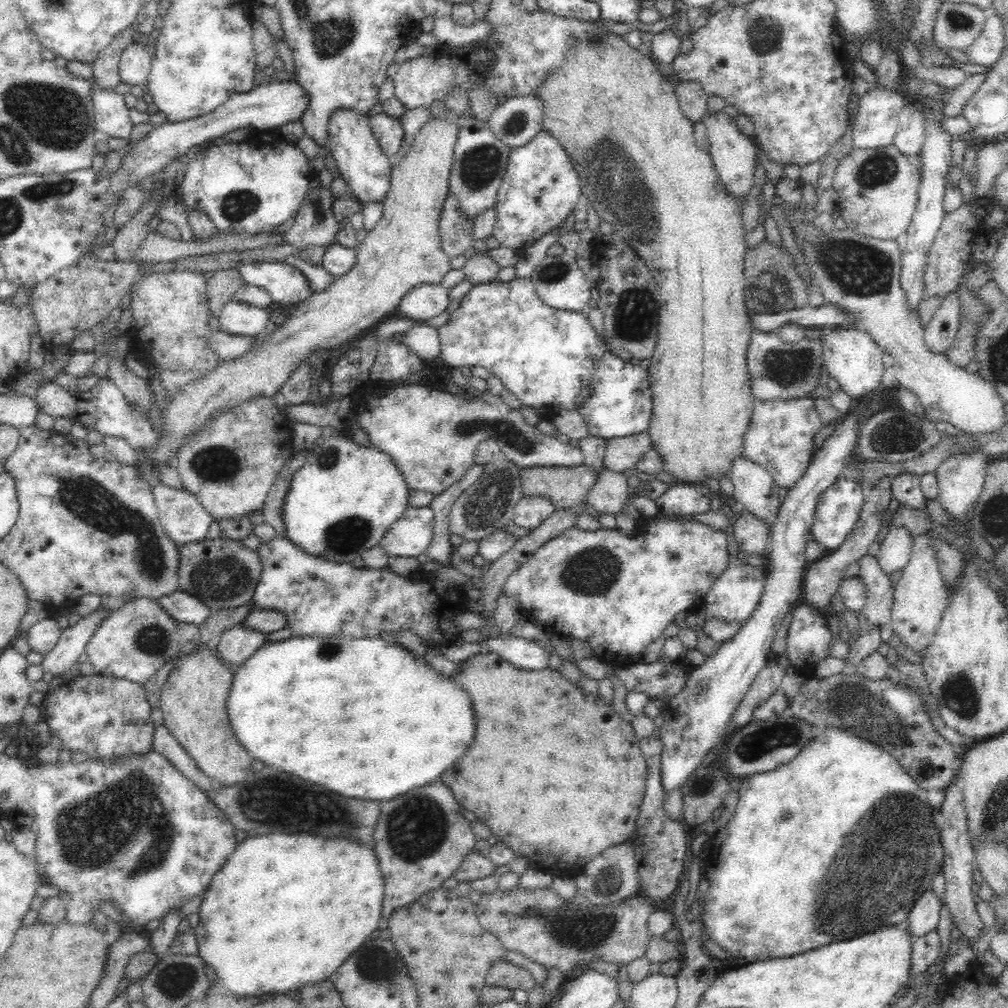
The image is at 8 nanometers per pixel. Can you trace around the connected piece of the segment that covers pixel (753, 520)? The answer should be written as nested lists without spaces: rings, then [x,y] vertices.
[[[746,508],[736,515],[732,530],[742,553],[765,555],[769,548],[771,535],[768,526],[770,526],[768,521],[752,515]]]

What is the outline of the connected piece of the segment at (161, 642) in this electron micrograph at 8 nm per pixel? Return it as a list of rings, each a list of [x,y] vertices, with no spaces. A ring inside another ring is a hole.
[[[136,597],[135,600],[129,601],[123,608],[106,615],[106,618],[102,618],[102,622],[99,622],[98,628],[88,640],[85,652],[88,654],[89,662],[94,665],[95,673],[125,678],[128,681],[144,685],[163,664],[173,661],[198,634],[198,626],[178,622],[170,618],[170,615],[162,611],[158,600],[148,597]]]

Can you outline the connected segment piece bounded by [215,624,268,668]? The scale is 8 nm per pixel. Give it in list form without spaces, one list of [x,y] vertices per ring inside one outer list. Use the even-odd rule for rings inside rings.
[[[237,624],[226,630],[215,644],[220,659],[236,668],[268,641],[267,633]]]

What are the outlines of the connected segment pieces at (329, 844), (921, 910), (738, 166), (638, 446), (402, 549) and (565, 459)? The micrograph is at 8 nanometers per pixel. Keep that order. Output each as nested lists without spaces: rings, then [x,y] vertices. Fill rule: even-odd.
[[[280,832],[247,837],[243,842],[237,844],[236,849],[226,859],[221,870],[213,877],[202,895],[199,923],[194,930],[199,949],[197,955],[203,964],[210,964],[216,976],[222,980],[222,984],[236,994],[292,992],[295,995],[297,990],[304,985],[330,978],[331,974],[335,973],[348,957],[371,938],[372,932],[378,929],[378,922],[382,916],[384,888],[384,878],[376,852],[364,842],[353,842],[348,838],[325,838],[316,836],[316,834],[280,834]]]
[[[932,888],[924,891],[922,896],[917,898],[906,920],[913,939],[936,929],[940,922],[940,910],[942,910],[942,901]]]
[[[723,110],[705,115],[702,118],[707,135],[710,141],[709,155],[713,162],[713,167],[718,173],[719,179],[725,183],[730,194],[737,198],[738,202],[745,199],[745,194],[753,185],[754,170],[756,164],[760,164],[758,159],[758,144],[752,136],[743,135],[737,128],[735,120],[728,116]]]
[[[647,431],[632,436],[607,439],[604,458],[605,469],[613,472],[635,469],[648,449],[652,449],[652,443]]]
[[[430,505],[408,507],[384,533],[379,545],[389,556],[420,556],[434,536],[434,513]]]
[[[392,383],[390,384],[392,388],[404,390],[404,392],[392,392],[392,396],[380,396],[378,398],[378,412],[360,412],[358,415],[358,424],[361,426],[361,429],[368,433],[369,440],[372,445],[378,447],[378,449],[384,451],[385,453],[390,454],[391,461],[398,466],[400,473],[406,479],[408,487],[410,490],[424,490],[426,492],[434,493],[435,495],[440,494],[443,490],[446,490],[450,485],[453,485],[455,482],[458,482],[458,479],[461,479],[462,476],[470,469],[470,466],[473,466],[475,450],[477,449],[478,443],[481,443],[485,438],[490,438],[498,441],[498,444],[501,446],[501,450],[504,453],[504,456],[509,460],[512,460],[518,467],[521,469],[531,468],[534,466],[562,466],[562,467],[572,467],[579,466],[583,464],[584,456],[583,452],[576,447],[572,447],[569,443],[562,442],[558,440],[553,435],[544,435],[536,427],[536,425],[529,425],[524,421],[524,418],[519,413],[518,410],[510,409],[503,401],[500,396],[493,396],[490,392],[480,393],[478,399],[473,399],[472,401],[464,401],[460,397],[450,395],[444,391],[430,389],[426,386],[421,385],[404,385],[396,386]]]

